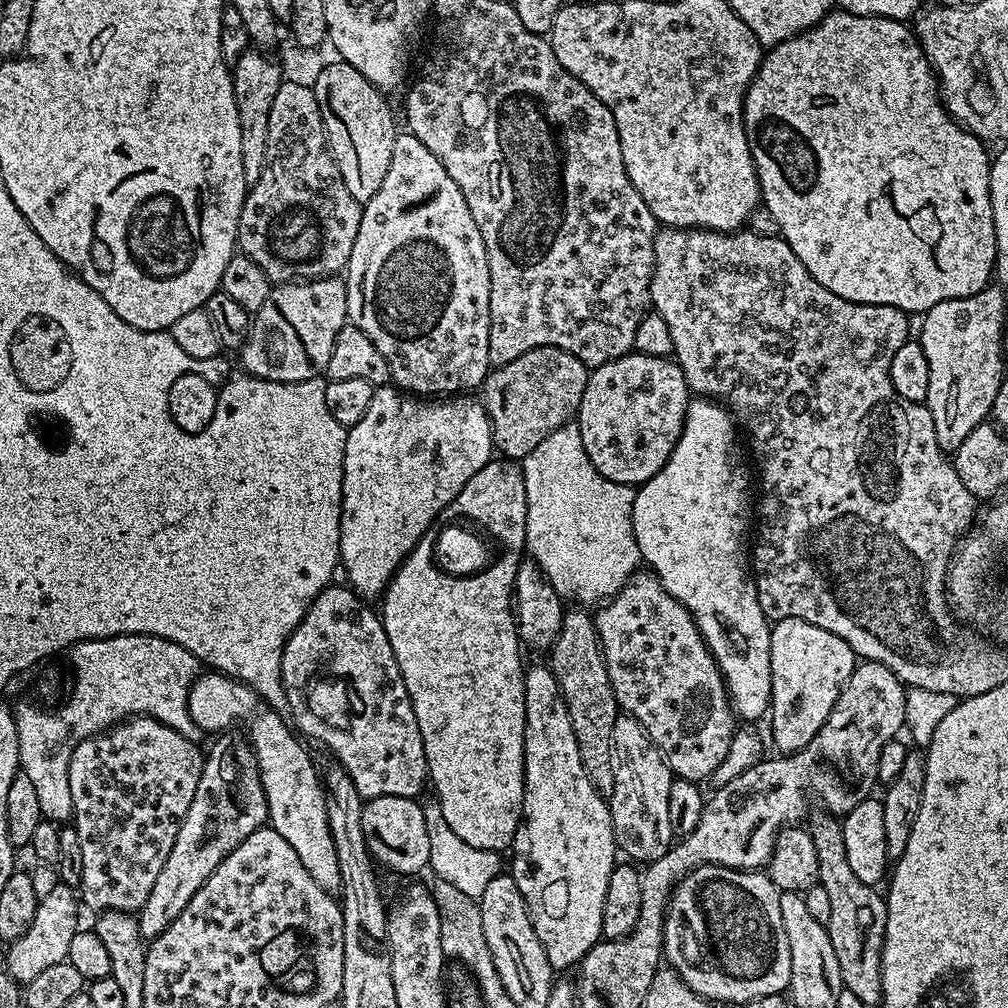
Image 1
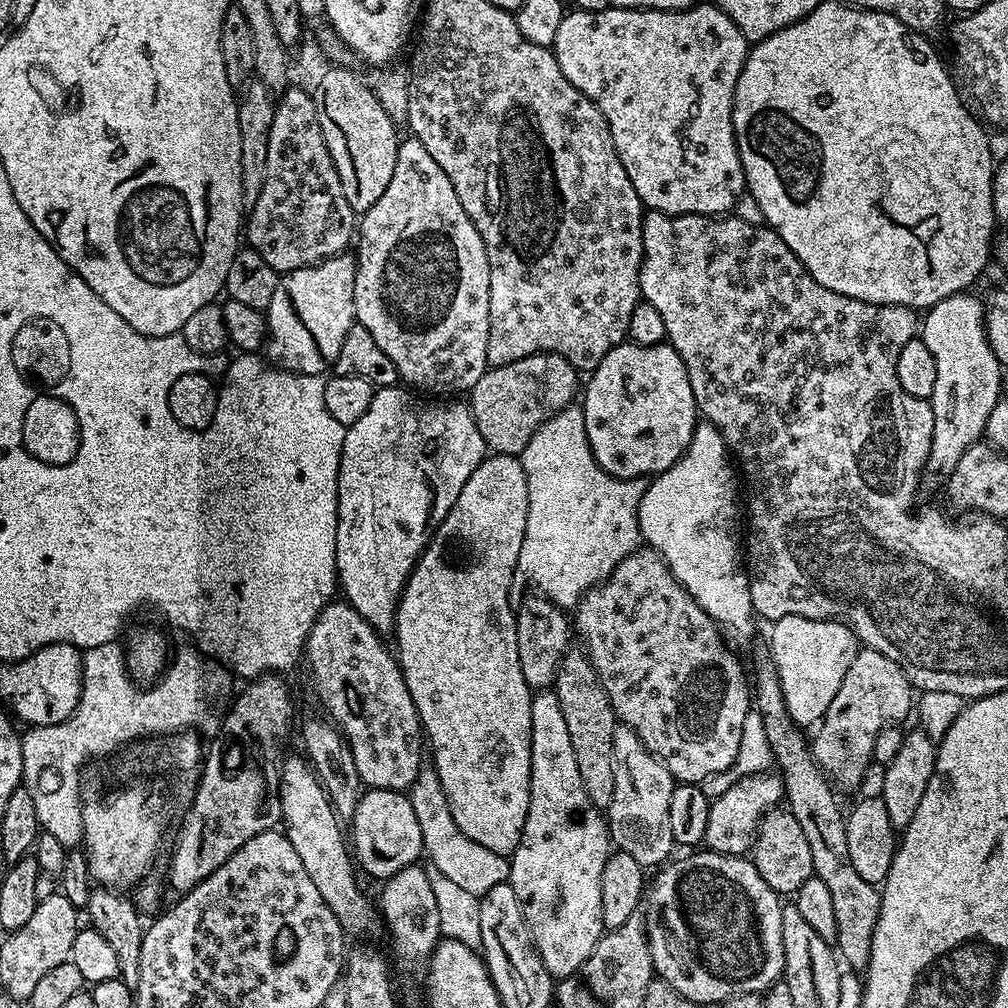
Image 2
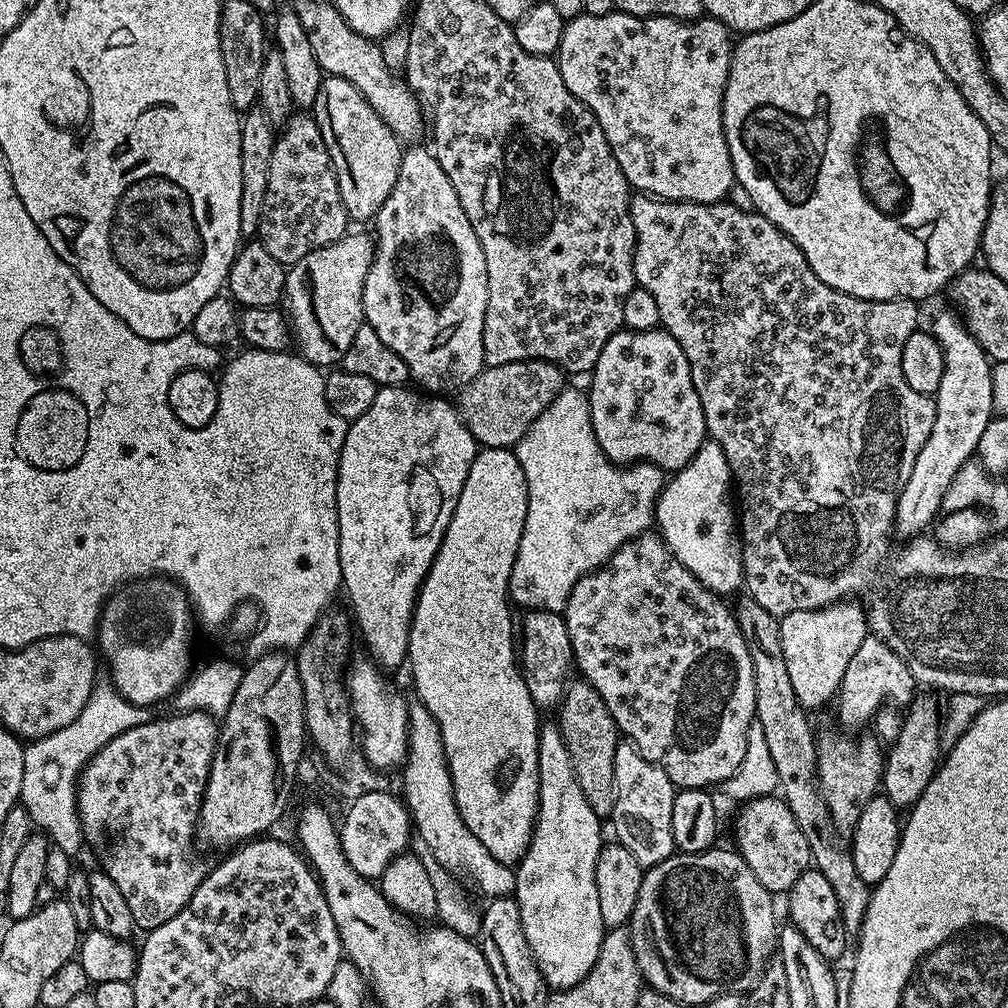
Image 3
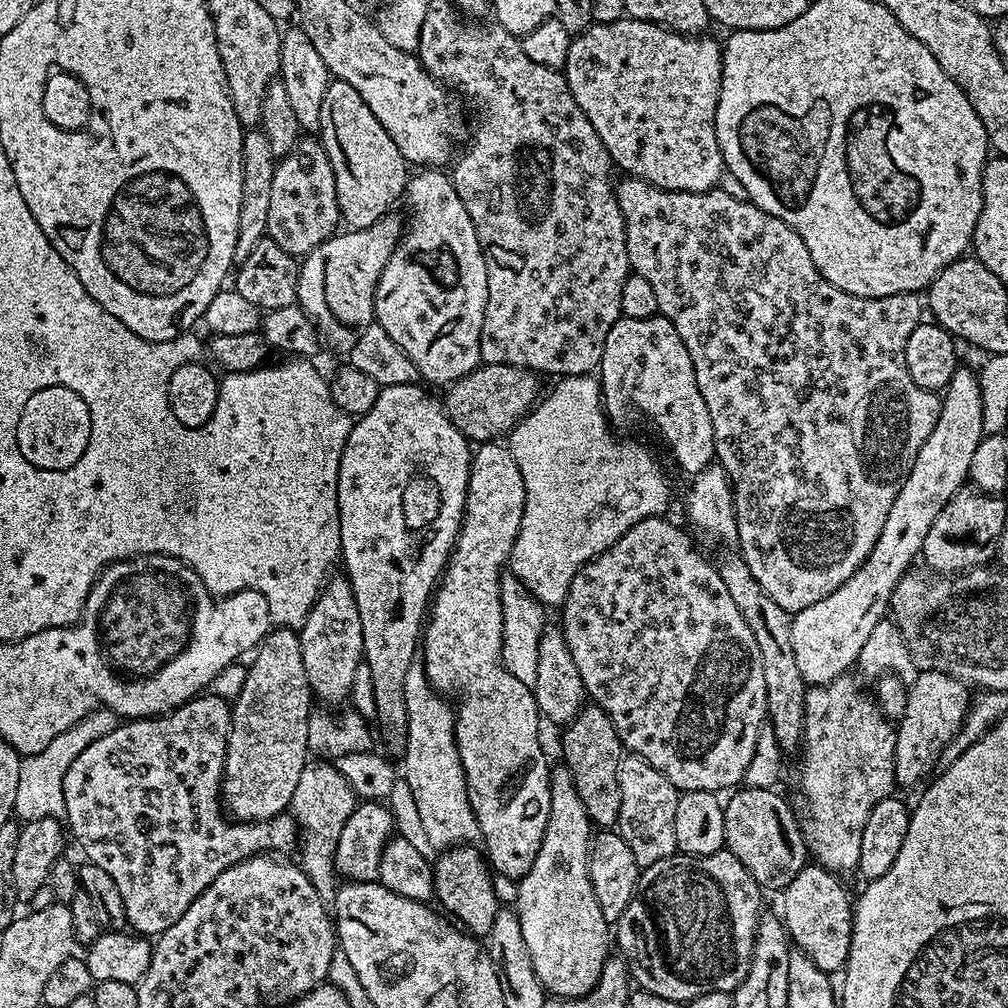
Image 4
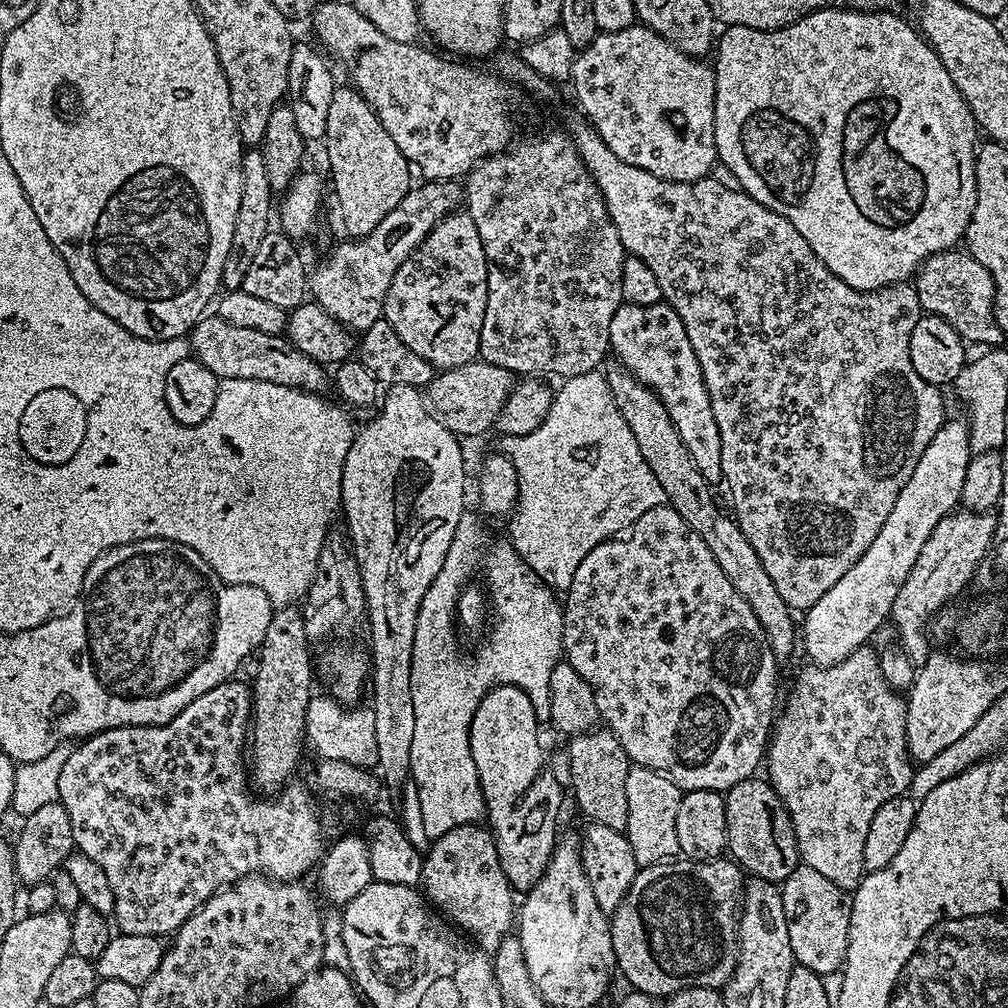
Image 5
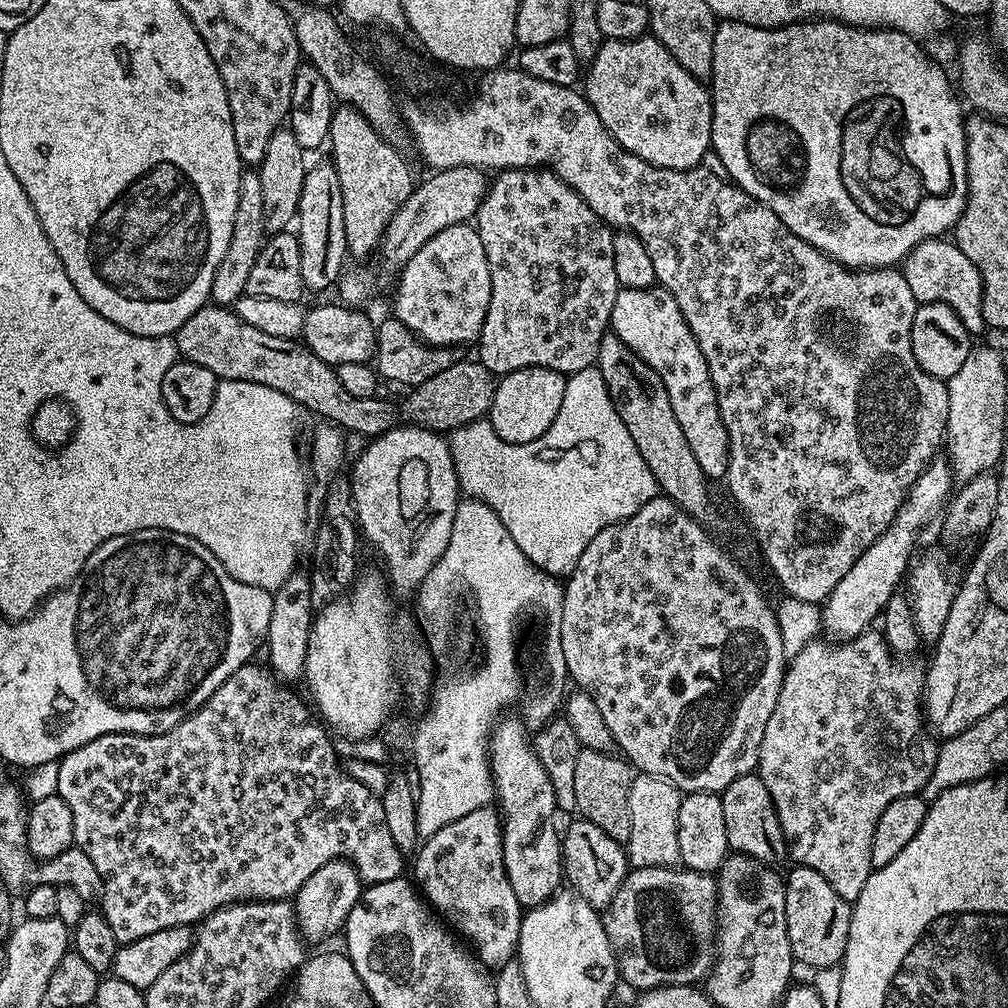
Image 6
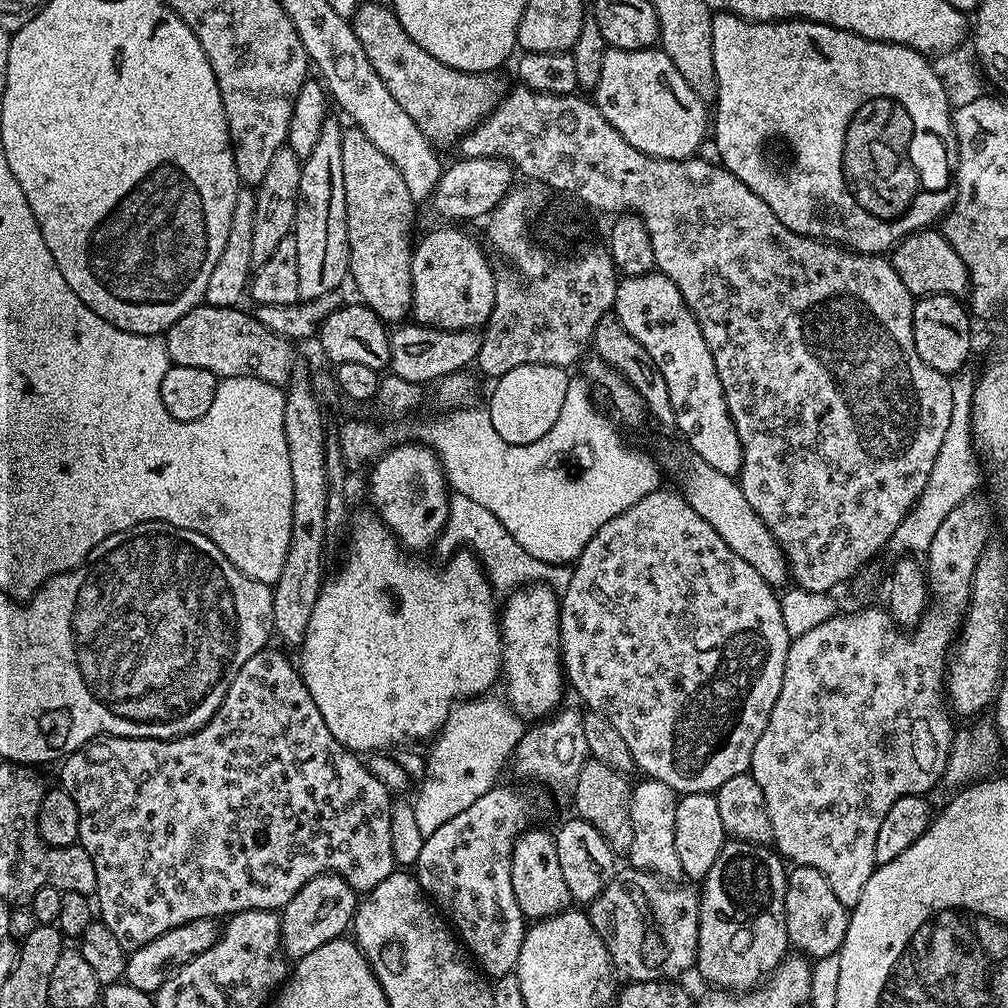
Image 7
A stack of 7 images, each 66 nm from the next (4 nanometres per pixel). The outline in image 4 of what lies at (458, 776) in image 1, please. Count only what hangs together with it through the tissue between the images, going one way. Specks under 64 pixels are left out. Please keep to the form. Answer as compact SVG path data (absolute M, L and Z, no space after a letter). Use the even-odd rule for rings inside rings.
M484 442L479 445L480 449L472 452L472 469L468 475L468 493L464 503L464 519L460 526L460 533L456 535L456 547L452 549L451 557L438 581L438 587L430 601L430 615L422 629L422 663L424 672L428 676L428 683L441 694L449 694L455 688L468 688L464 692L464 701L460 708L455 709L456 718L456 745L458 754L462 762L462 770L466 778L466 790L468 791L468 801L472 807L472 813L476 816L476 821L480 827L480 840L488 847L487 863L497 869L499 875L509 876L511 880L520 881L534 866L534 858L538 858L538 850L542 846L542 838L546 834L546 822L550 814L550 782L552 773L548 756L544 753L544 748L540 745L540 724L542 717L540 707L536 705L536 695L529 685L518 682L507 670L504 663L500 661L502 654L502 598L500 597L500 577L508 564L508 556L512 552L514 542L518 538L518 530L522 526L522 510L526 506L526 486L522 482L522 470L518 470L518 462L514 462L514 454L510 454L507 443L504 442Z

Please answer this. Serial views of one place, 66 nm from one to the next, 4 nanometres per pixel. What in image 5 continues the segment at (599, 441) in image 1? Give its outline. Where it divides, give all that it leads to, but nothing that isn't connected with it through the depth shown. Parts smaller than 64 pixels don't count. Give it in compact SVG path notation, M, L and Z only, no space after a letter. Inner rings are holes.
M663 302L654 305L621 303L610 321L608 343L611 355L616 355L620 359L617 361L662 401L694 466L698 466L709 485L719 485L722 480L722 438L718 438L714 410L710 410L710 394L706 394L702 366L698 366L690 338L686 338L682 318L678 318L676 311Z

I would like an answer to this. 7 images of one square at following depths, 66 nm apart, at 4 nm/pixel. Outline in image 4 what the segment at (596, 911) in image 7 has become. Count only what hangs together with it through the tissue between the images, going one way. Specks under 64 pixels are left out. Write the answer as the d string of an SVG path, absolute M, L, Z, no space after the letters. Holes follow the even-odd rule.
M721 850L709 856L677 854L662 862L654 862L649 868L643 869L640 874L640 881L636 883L636 889L630 898L630 906L626 906L626 910L622 910L622 918L618 918L614 925L614 944L615 947L616 944L620 947L617 948L619 955L623 956L628 964L631 983L637 989L650 994L658 994L658 998L666 998L678 1006L687 1005L689 1000L702 994L710 994L711 992L731 994L735 992L737 986L746 978L748 967L752 961L752 947L756 941L756 928L760 925L762 915L760 895L762 895L762 889L750 874L750 870L746 870L746 866L742 866L742 862L738 862L738 858L734 858L734 854L730 854L727 850Z

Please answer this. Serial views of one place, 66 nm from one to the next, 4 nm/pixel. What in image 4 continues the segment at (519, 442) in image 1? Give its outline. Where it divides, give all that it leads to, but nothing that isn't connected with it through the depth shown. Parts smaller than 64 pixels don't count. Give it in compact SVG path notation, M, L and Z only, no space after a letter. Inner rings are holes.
M481 363L445 391L448 393L442 396L444 412L469 442L496 442L507 437L532 411L541 395L540 380L541 377L528 368Z

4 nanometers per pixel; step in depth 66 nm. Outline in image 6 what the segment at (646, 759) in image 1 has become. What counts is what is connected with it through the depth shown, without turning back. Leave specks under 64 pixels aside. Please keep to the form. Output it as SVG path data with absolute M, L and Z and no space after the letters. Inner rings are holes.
M633 775L628 799L630 838L626 845L632 868L671 868L680 864L678 850L678 806L681 791L661 776Z

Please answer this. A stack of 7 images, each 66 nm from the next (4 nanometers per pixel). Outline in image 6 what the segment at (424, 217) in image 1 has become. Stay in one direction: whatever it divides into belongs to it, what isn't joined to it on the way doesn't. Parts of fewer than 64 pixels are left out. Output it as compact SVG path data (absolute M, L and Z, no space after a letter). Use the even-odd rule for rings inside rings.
M471 223L450 226L434 234L434 238L399 269L398 276L400 285L396 288L396 301L392 304L396 312L393 313L417 340L433 348L453 350L459 349L459 344L475 345L479 341L482 322L486 322L486 310L490 306L490 266L486 262L486 250L482 250L482 238Z

